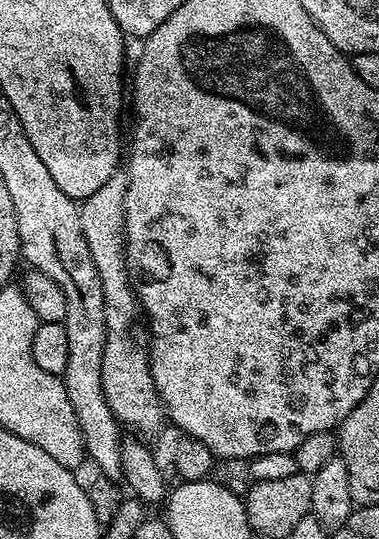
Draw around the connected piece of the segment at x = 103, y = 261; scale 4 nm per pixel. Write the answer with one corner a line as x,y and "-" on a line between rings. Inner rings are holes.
117,173
98,189
98,193
90,193
88,199
79,204
80,224
82,225
82,237
86,237
86,245
90,245
90,257
94,257
94,265
98,269
98,277
102,281
102,293
104,294
104,309
106,311
106,339
104,352
102,353
102,389
110,409
116,414
117,420
125,428
133,427
133,432
156,431
163,423
166,423
166,412
160,401
160,394
154,385
152,376
152,362
148,360
150,350
150,336
145,320
142,318
140,300
136,292
132,290
132,280
128,277
128,266
124,260
124,198
126,197
126,185
128,176

